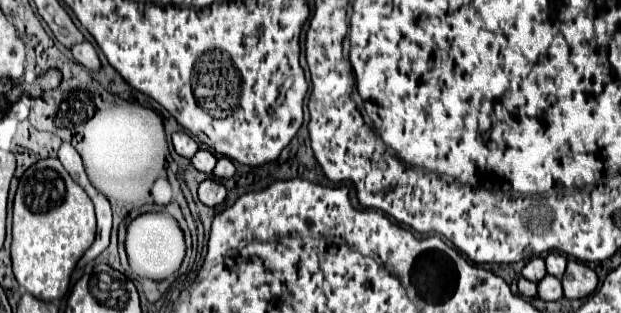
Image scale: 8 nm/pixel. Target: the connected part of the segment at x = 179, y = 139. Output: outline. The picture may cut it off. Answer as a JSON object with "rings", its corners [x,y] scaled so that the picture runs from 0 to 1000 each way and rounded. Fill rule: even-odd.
{"rings":[[[280,422],[277,428],[277,466],[296,505],[309,505],[319,486],[316,447],[306,428],[300,428],[300,422]]]}

